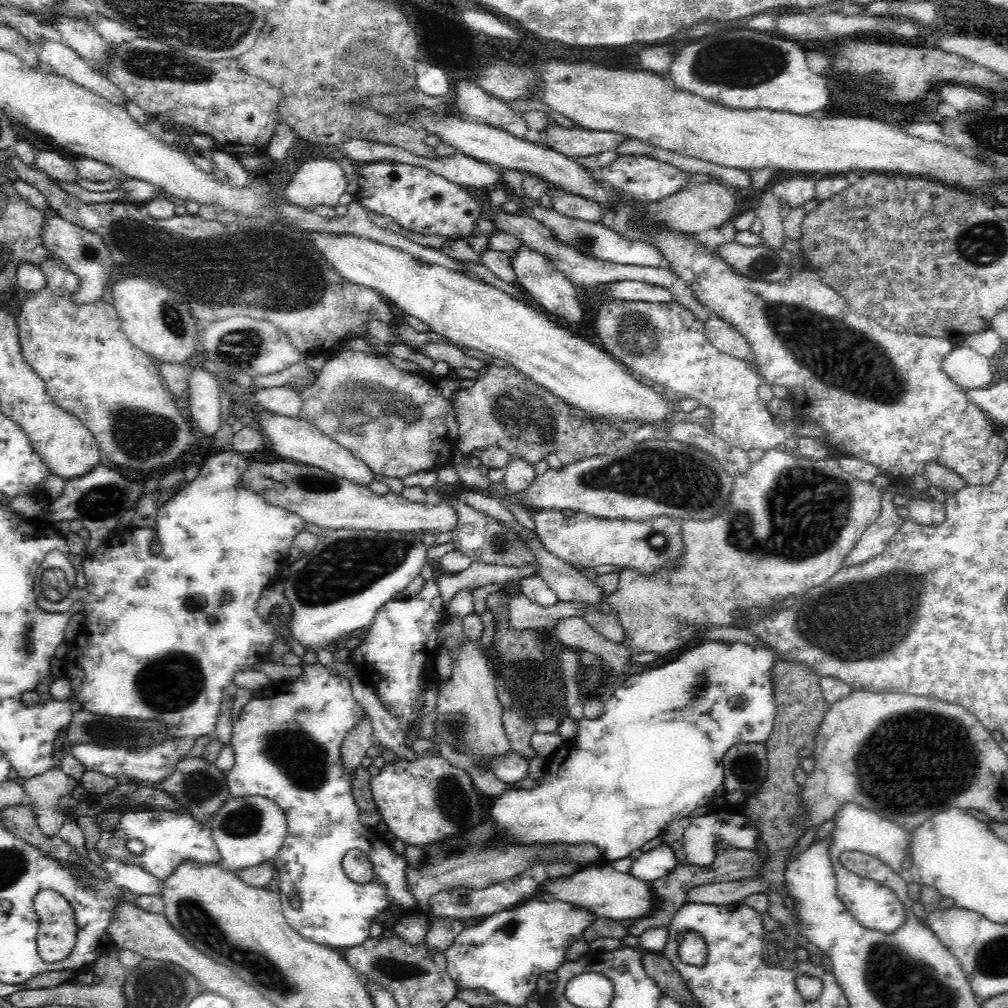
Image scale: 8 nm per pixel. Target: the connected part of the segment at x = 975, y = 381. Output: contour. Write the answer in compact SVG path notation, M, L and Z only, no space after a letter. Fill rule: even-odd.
M955 345L940 367L950 379L968 391L988 388L999 377L993 359L984 358L975 350L963 345Z

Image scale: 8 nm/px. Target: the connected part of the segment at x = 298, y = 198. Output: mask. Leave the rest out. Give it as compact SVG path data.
M332 159L306 161L286 184L284 198L304 210L316 206L335 207L346 192L344 175L340 165Z

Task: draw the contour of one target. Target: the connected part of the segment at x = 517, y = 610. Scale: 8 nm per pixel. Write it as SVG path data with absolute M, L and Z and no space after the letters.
M513 595L509 600L510 629L554 628L558 620L579 616L583 608L580 603L558 601L556 606L544 608L528 597Z

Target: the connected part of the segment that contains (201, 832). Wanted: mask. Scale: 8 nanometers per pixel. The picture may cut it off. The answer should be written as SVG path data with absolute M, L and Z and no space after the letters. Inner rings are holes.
M134 804L125 806L120 816L118 826L100 830L100 840L95 844L96 852L109 856L109 858L139 864L144 871L150 873L152 877L160 878L164 882L170 877L176 868L189 860L193 864L218 864L221 856L218 847L214 844L211 835L211 827L208 824L197 822L188 813L166 811L162 808L151 808L144 806L140 812L134 812ZM128 838L138 839L145 846L145 856L132 857L128 849L124 847Z

